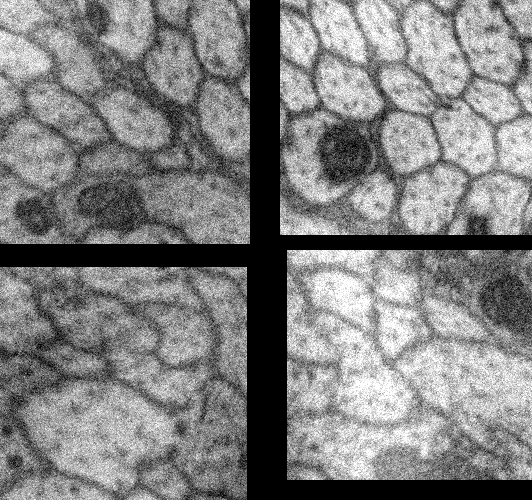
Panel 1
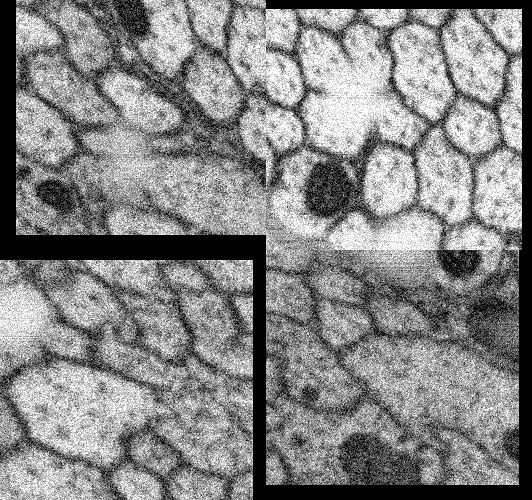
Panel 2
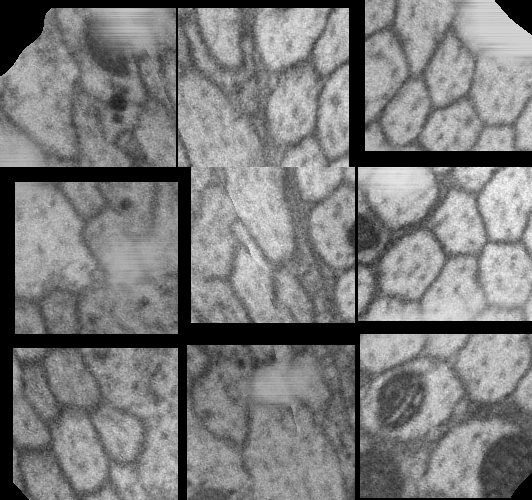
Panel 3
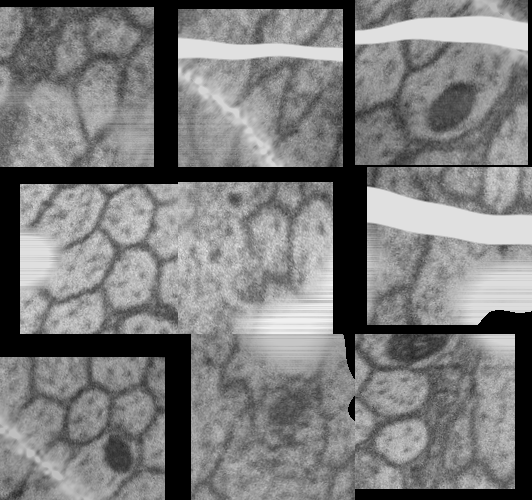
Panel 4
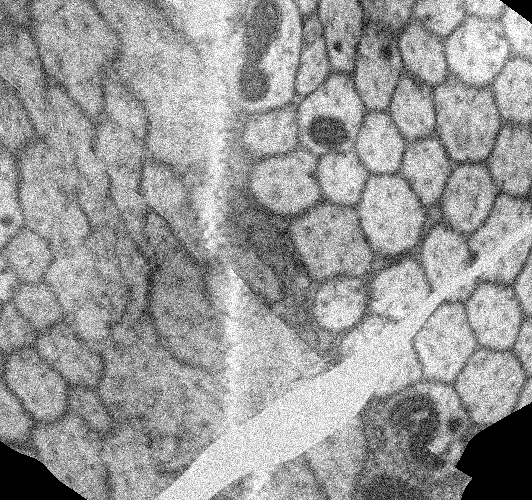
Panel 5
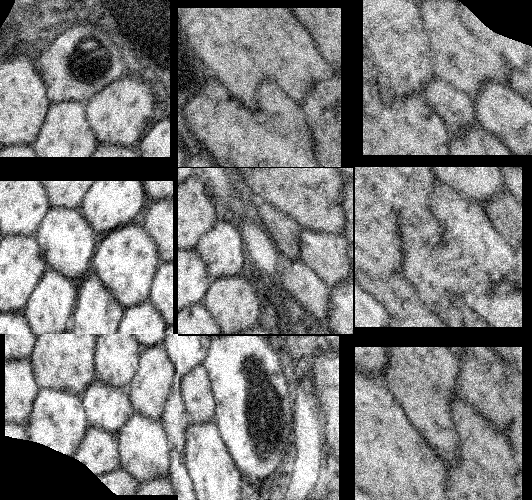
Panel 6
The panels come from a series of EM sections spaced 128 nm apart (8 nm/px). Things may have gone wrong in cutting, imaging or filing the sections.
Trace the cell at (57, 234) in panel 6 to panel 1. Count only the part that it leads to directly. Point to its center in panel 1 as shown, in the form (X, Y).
(409, 92)

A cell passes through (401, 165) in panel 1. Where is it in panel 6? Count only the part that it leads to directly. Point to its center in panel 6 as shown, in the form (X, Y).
(114, 197)

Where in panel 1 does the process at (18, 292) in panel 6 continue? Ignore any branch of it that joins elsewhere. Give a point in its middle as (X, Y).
(437, 58)

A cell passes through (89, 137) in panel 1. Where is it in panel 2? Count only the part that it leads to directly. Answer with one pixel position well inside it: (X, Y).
(48, 74)

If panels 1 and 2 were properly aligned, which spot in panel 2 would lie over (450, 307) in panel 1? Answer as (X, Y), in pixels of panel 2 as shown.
(426, 316)

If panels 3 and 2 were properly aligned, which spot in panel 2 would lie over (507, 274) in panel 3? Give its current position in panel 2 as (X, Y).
(475, 142)

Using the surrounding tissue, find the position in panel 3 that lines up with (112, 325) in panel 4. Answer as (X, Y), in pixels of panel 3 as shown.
(444, 192)

